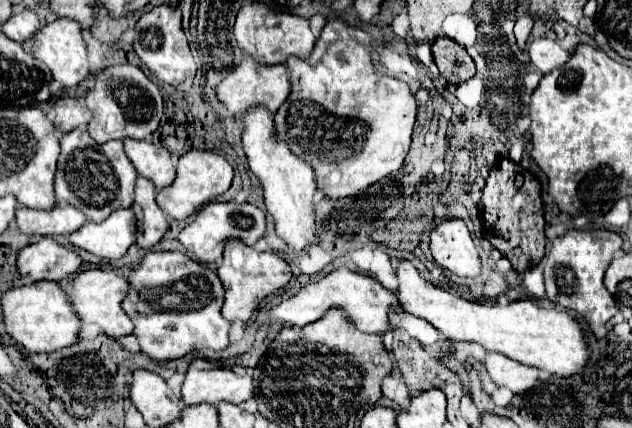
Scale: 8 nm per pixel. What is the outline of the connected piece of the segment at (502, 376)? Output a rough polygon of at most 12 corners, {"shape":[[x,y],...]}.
{"shape":[[499,353],[485,369],[499,387],[527,393],[539,385],[539,369]]}

